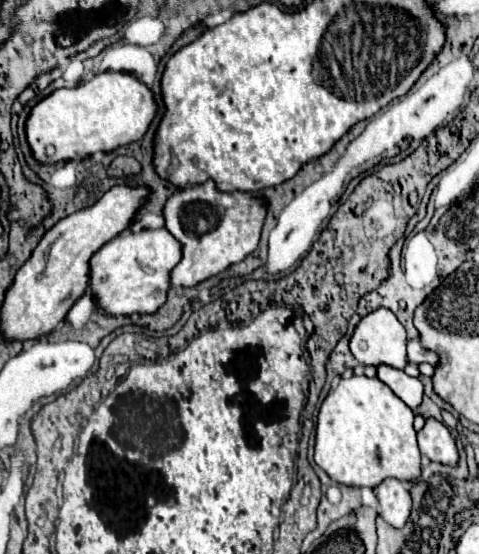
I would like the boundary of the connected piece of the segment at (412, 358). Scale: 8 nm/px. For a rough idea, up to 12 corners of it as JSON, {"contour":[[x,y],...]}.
{"contour":[[420,340],[408,342],[408,362],[438,364],[438,356],[420,346]]}

